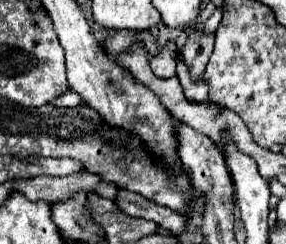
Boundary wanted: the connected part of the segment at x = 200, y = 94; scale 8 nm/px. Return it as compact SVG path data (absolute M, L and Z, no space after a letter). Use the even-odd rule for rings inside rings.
M178 55L178 69L176 69L176 75L184 87L184 93L190 101L208 101L208 87L206 87L206 81L200 79L200 81L192 81L190 75L188 75L188 67L180 61L180 55Z

